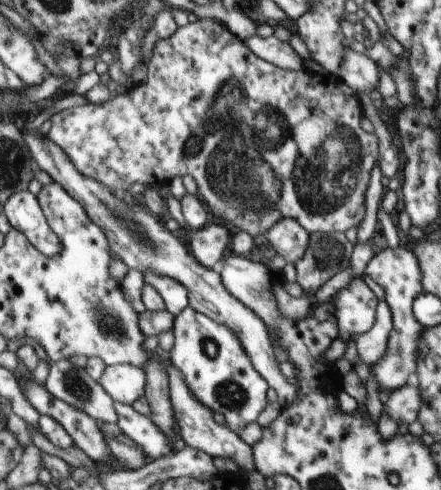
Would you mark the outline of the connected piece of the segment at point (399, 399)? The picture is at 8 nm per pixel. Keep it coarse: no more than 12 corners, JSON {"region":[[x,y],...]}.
{"region":[[414,380],[390,393],[386,416],[397,425],[416,421],[420,391]]}

